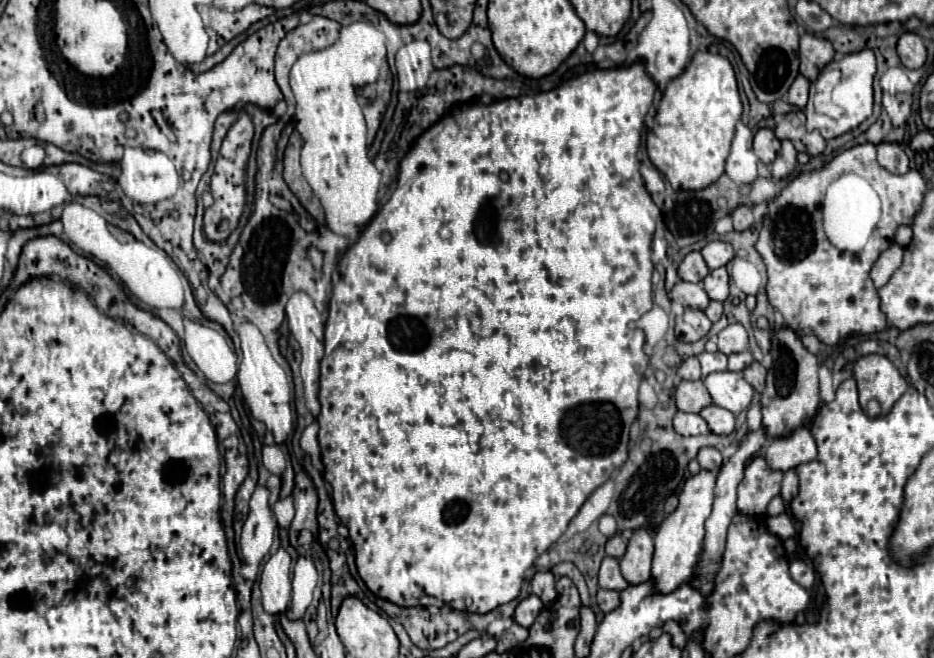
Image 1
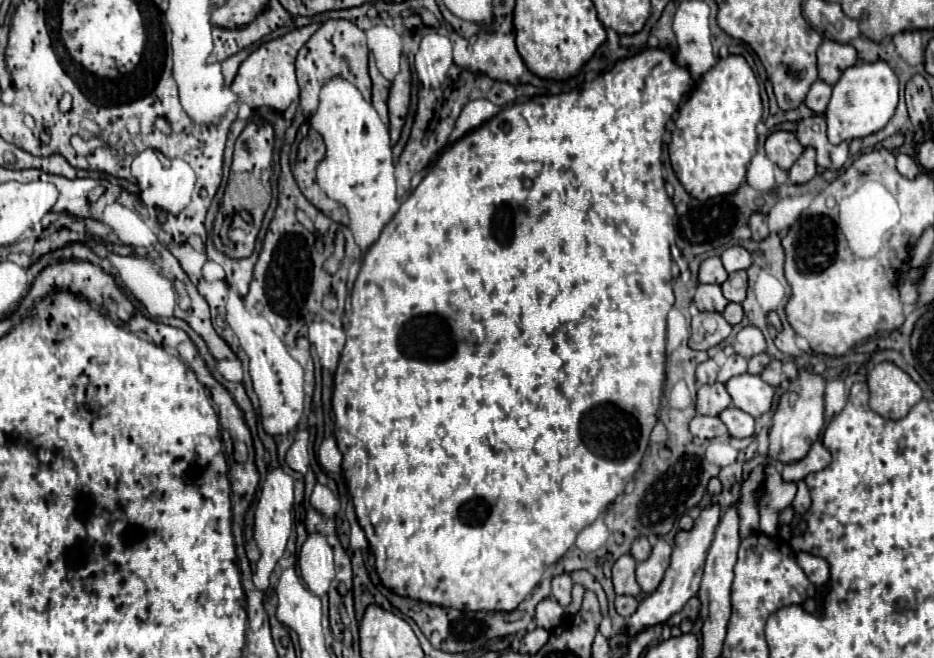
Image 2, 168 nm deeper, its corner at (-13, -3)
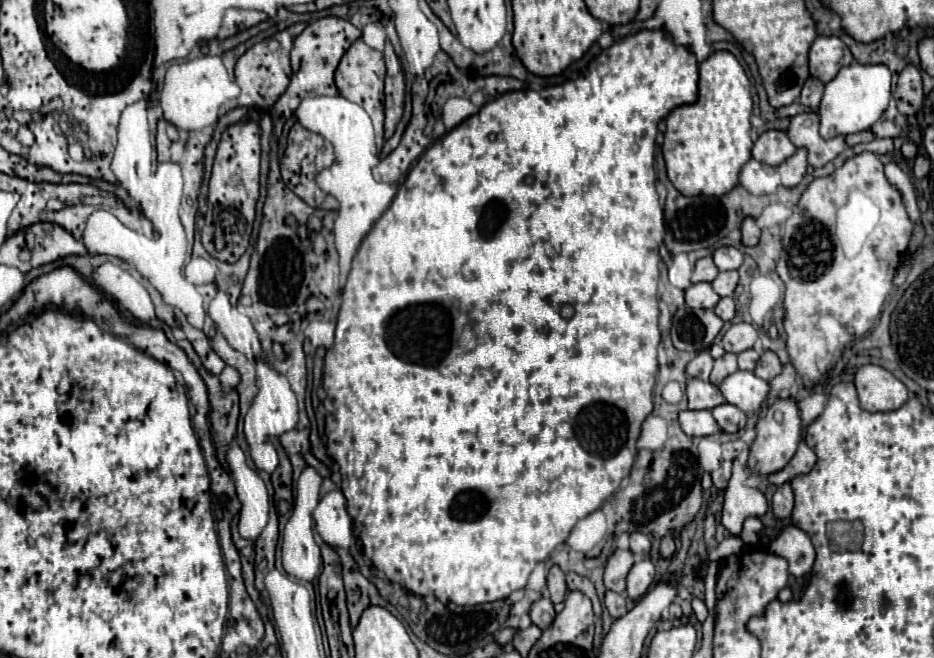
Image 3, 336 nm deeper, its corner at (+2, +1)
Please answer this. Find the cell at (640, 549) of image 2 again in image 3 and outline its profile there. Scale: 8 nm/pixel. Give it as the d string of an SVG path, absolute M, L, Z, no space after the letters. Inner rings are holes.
M633 532L629 550L635 554L635 558L645 558L649 554L649 550L651 550L651 540L641 532Z

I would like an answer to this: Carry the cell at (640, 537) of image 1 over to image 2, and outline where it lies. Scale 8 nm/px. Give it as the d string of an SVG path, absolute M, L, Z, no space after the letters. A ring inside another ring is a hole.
M660 540L654 546L650 558L636 566L636 578L638 578L638 584L644 594L650 594L660 586L664 572L670 564L670 554L672 554L672 546Z

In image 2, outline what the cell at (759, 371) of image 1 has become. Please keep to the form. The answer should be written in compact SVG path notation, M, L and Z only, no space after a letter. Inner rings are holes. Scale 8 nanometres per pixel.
M772 360L772 362L768 364L768 368L762 372L762 378L764 378L770 386L780 386L780 384L786 380L786 376L784 376L784 372L782 372L782 362L780 362L780 360Z

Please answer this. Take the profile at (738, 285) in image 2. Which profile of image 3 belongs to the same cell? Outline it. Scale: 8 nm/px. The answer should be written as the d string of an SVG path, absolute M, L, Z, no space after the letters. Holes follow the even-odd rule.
M729 270L729 272L719 272L717 278L711 282L713 290L719 294L719 296L733 296L733 290L737 286L737 270Z

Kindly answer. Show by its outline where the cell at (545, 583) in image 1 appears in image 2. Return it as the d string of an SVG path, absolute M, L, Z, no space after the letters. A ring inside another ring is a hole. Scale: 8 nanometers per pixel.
M558 574L552 580L552 596L560 602L562 608L566 608L570 604L570 592L572 592L572 578L570 574Z

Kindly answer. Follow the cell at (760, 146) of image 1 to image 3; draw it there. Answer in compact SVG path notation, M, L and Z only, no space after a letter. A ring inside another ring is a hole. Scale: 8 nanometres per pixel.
M767 130L753 144L753 158L759 162L765 162L769 166L779 166L783 160L793 156L795 150L797 148L787 138L787 132Z

